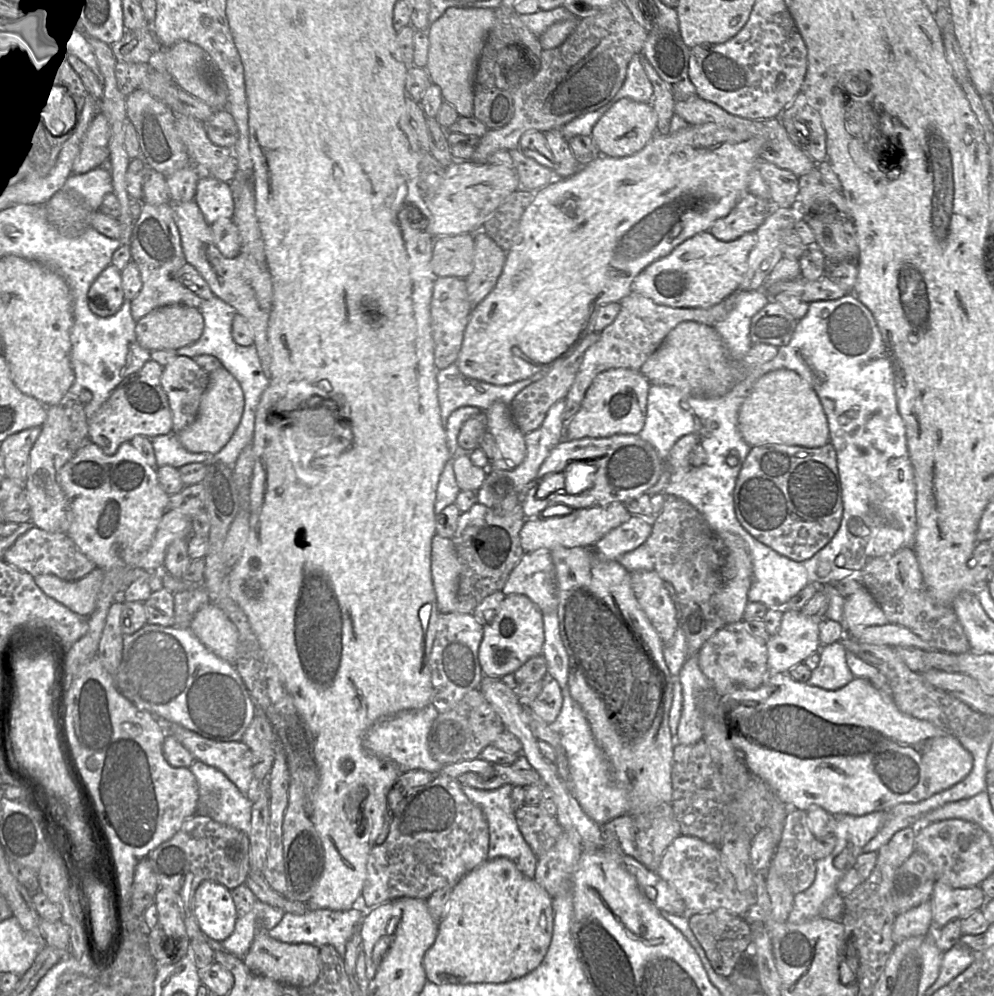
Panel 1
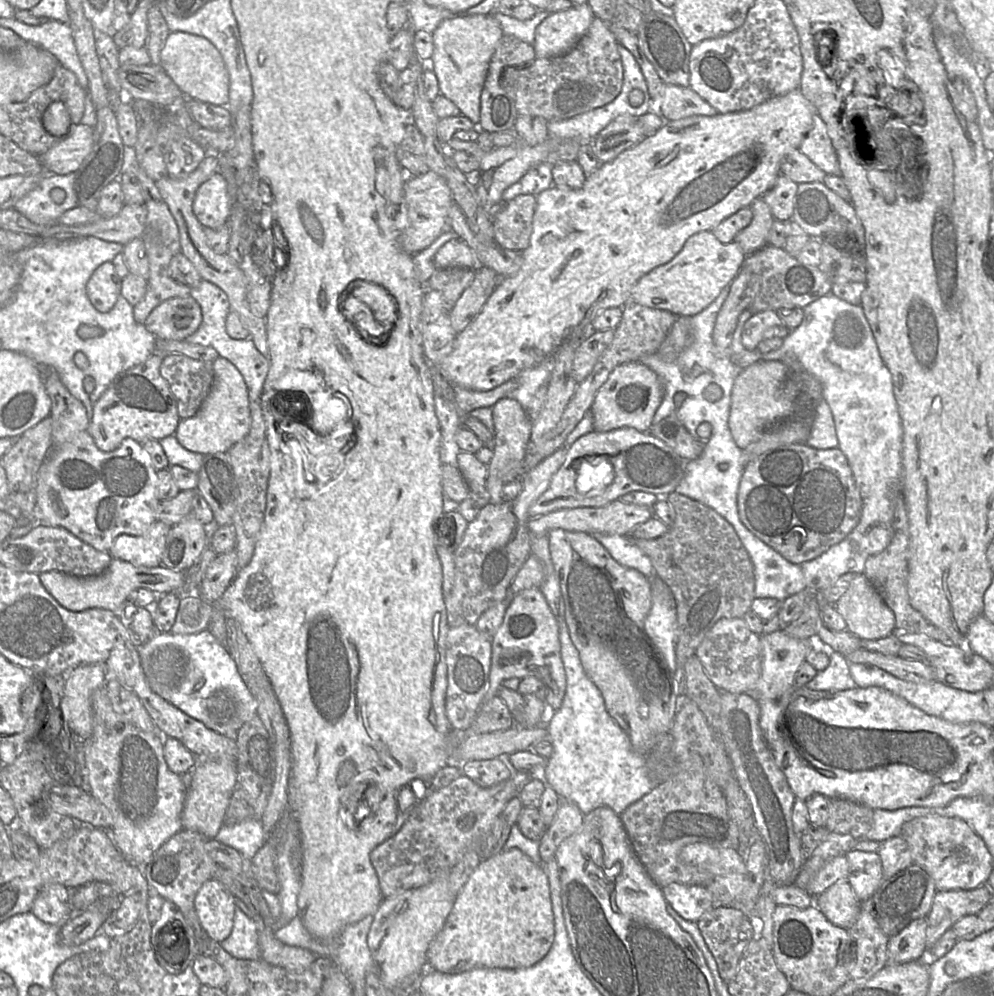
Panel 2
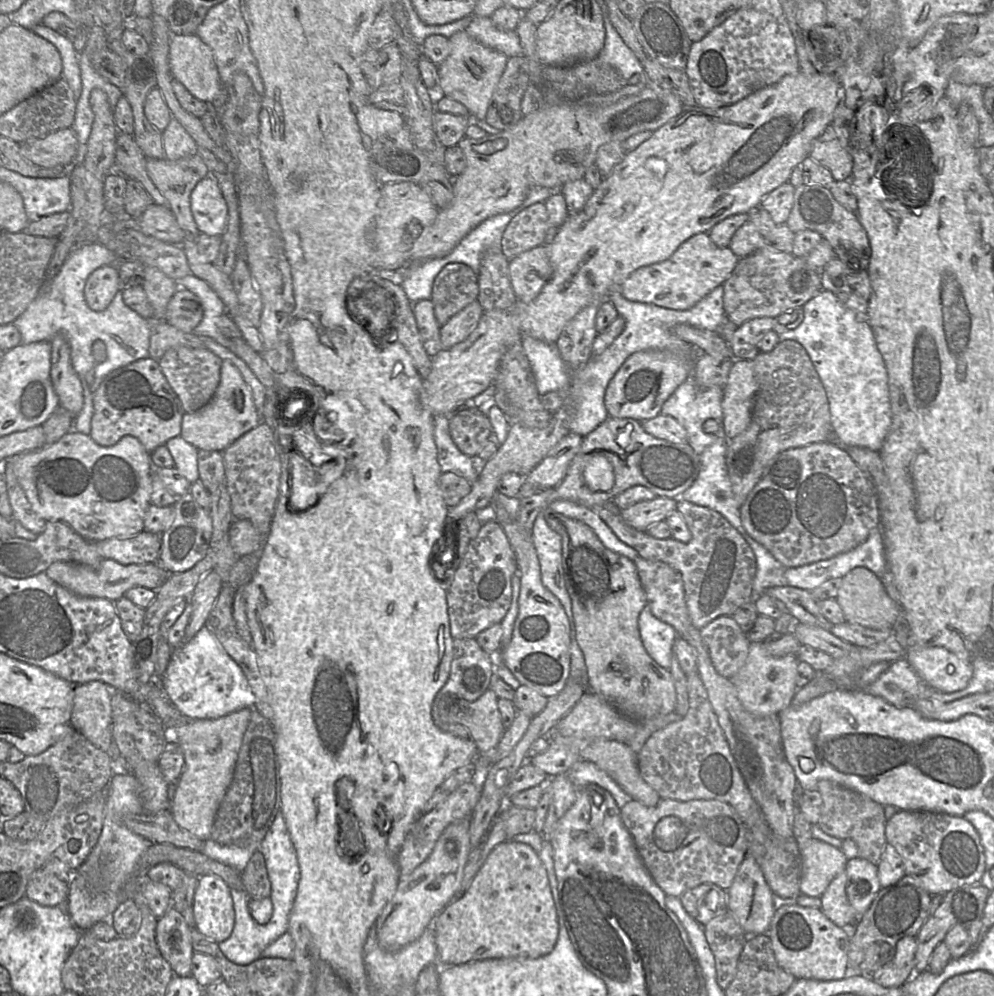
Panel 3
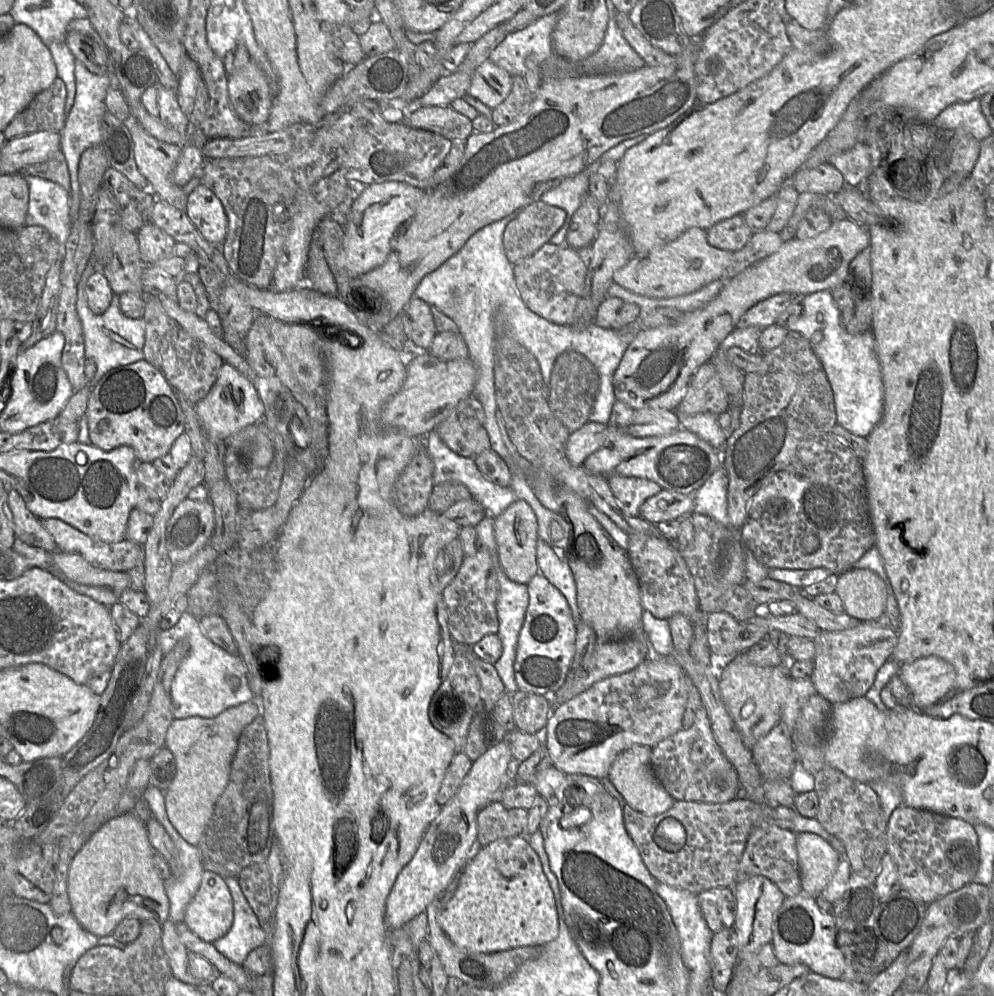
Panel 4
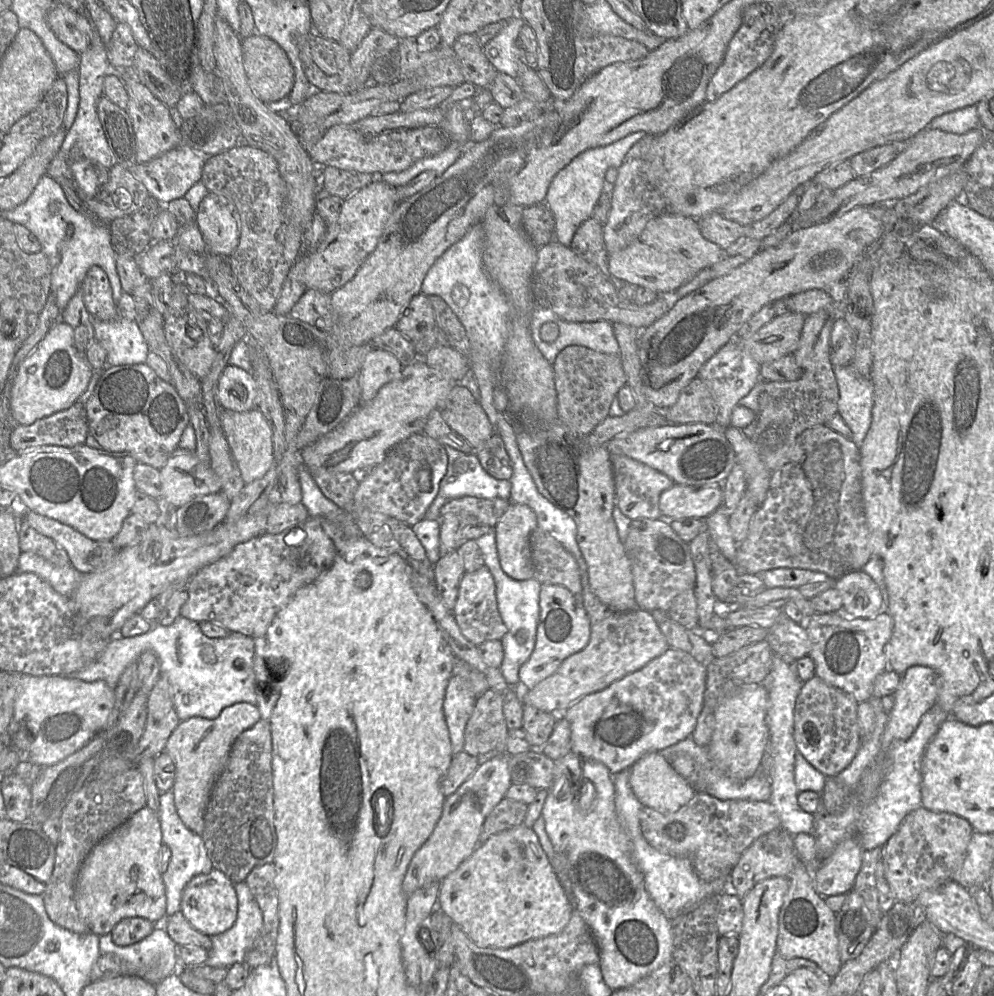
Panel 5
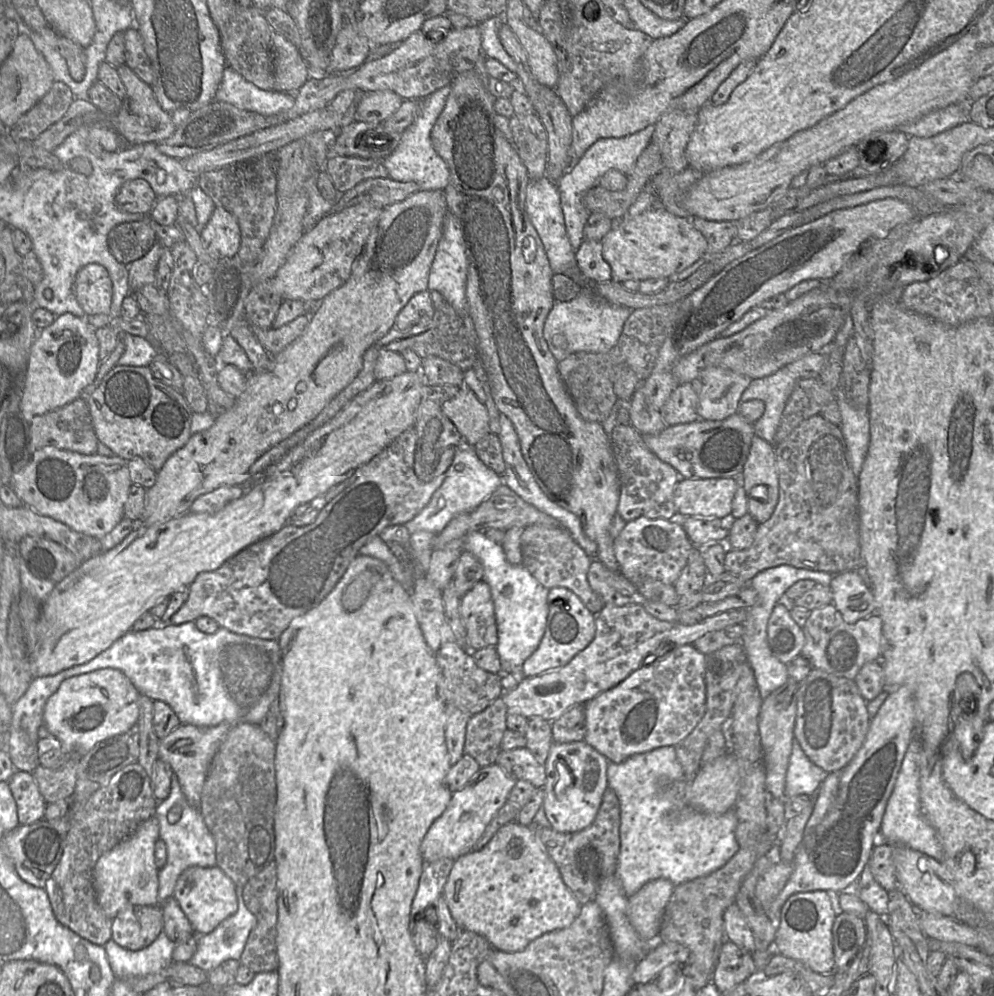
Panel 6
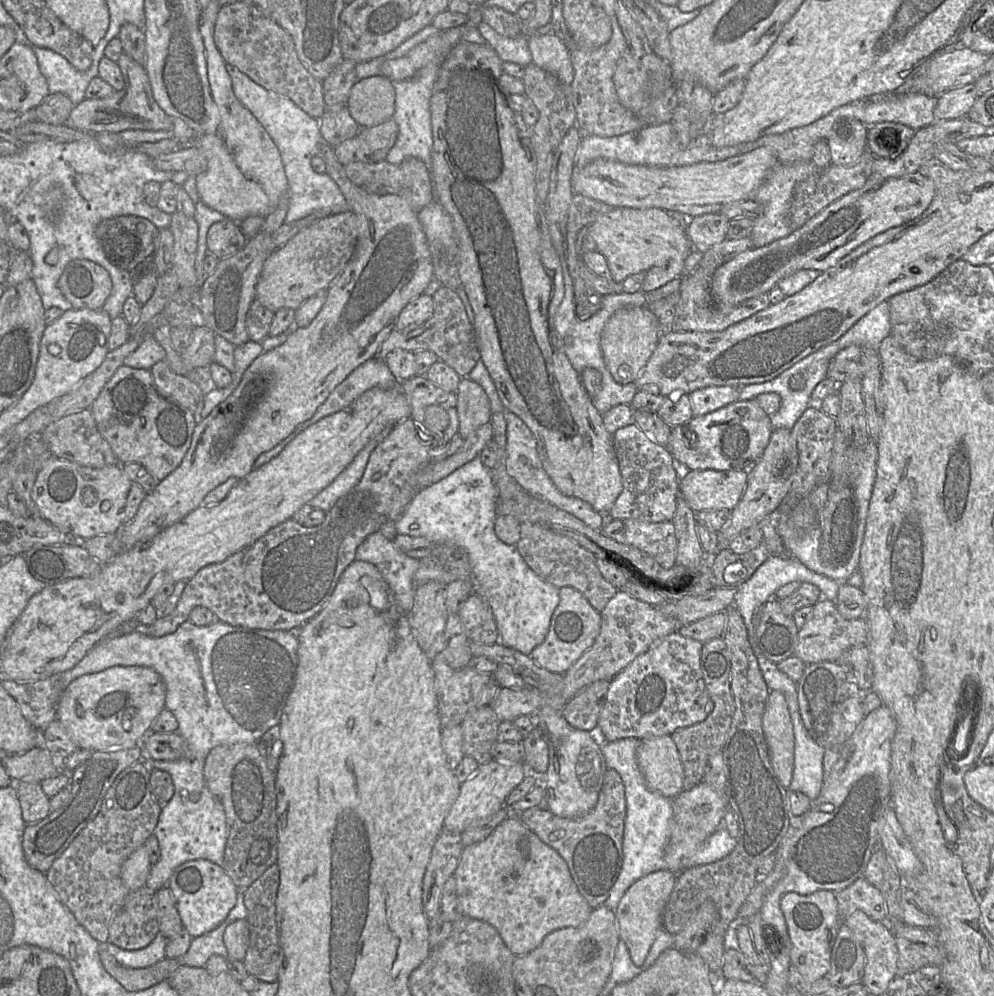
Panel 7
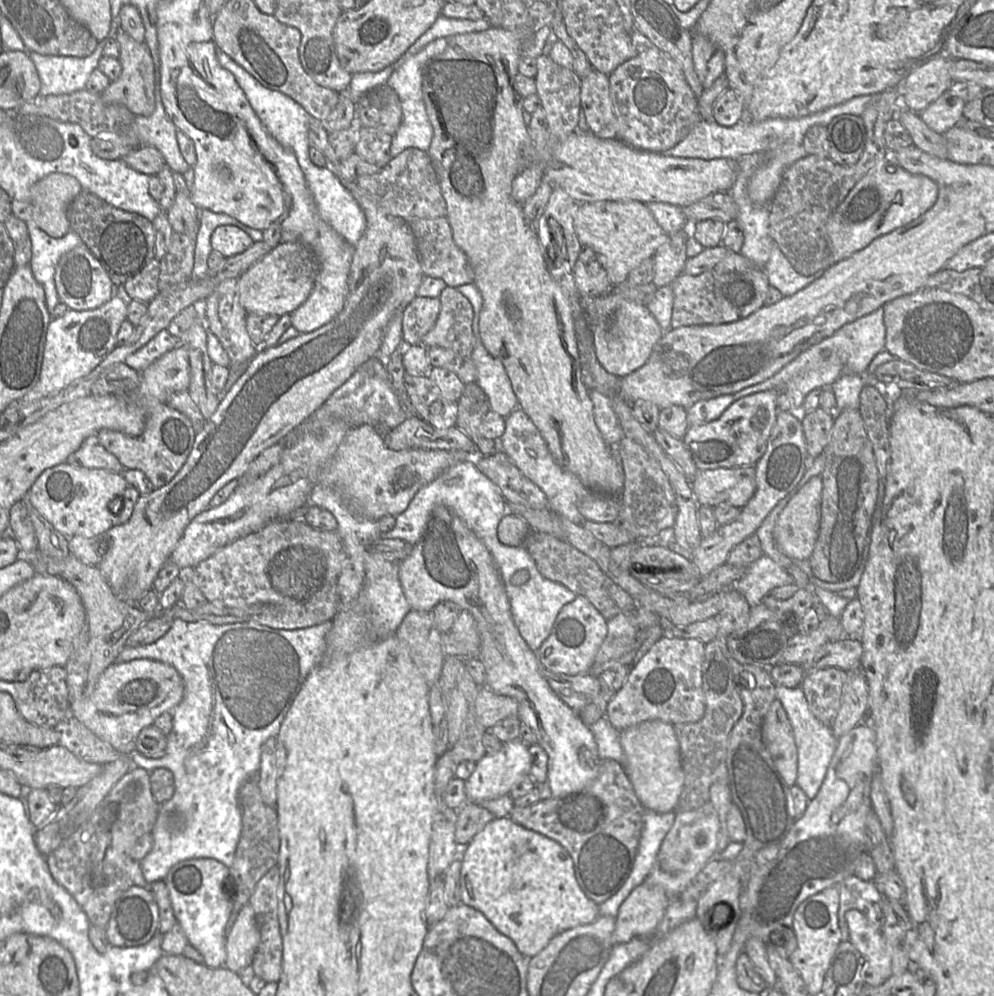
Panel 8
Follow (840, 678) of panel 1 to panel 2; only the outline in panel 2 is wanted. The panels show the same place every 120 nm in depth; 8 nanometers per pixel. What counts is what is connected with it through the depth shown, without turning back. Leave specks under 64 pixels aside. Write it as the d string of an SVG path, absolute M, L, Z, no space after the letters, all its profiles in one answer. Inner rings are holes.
M835 651L829 652L830 662L827 668L819 671L805 687L817 691L844 691L856 687L849 671L847 658Z

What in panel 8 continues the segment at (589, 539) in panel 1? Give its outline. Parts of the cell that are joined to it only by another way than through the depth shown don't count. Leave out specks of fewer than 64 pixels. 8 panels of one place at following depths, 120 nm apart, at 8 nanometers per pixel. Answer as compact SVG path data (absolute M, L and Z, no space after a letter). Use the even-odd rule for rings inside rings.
M755 467L698 470L690 486L699 505L742 508L756 489Z

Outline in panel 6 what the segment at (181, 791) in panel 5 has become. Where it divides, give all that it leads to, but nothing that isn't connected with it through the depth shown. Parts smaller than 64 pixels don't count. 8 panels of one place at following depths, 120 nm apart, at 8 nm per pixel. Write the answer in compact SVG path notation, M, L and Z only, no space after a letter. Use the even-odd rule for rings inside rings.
M222 722L215 726L200 727L192 724L180 724L159 741L158 755L177 775L181 790L187 802L200 810L201 792L213 757L224 738L235 724Z

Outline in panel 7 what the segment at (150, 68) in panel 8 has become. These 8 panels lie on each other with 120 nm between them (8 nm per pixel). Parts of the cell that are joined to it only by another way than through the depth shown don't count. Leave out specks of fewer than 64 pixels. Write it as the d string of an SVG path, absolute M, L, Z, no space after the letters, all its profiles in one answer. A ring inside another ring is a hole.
M122 52L118 66L124 79L124 88L102 99L84 99L74 106L65 126L93 134L102 132L120 133L125 130L161 131L171 130L173 118L168 116L155 101L151 84L144 65Z

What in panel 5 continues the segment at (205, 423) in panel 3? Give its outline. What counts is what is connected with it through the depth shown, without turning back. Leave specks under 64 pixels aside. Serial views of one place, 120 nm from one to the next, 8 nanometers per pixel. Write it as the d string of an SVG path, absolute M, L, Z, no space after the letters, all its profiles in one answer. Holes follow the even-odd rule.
M229 364L219 378L217 398L223 409L244 412L255 408L258 390L253 374Z

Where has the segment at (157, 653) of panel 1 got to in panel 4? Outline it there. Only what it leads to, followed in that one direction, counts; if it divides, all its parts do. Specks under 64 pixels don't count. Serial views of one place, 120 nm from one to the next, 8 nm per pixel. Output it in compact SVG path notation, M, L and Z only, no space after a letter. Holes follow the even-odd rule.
M185 611L178 623L172 628L159 632L159 643L165 654L173 650L177 642L186 638L190 642L190 651L182 660L175 674L171 689L172 711L174 719L182 719L191 716L213 718L227 708L252 701L255 697L247 680L247 669L244 661L239 655L232 655L207 638L201 628L199 619L190 612Z

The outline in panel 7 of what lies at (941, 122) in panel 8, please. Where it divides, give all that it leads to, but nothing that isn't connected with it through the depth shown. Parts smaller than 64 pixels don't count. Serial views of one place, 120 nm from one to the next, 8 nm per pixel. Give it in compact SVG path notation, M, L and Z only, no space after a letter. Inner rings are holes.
M974 83L945 92L938 97L934 109L935 122L966 117L978 97Z

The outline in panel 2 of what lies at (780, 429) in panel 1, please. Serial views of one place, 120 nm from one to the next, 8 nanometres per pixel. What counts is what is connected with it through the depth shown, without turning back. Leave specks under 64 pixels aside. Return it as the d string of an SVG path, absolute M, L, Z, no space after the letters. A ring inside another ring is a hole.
M761 360L746 367L735 378L731 391L728 425L736 445L745 449L769 426L791 416L796 397L796 386L788 377L787 366L780 360ZM821 400L815 408L810 435L805 444L816 449L836 448L838 445L832 413L825 400Z

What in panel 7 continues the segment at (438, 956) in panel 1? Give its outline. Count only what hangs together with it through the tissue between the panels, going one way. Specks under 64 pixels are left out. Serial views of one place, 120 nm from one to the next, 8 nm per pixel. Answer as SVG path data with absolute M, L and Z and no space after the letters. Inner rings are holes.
M513 814L503 820L486 839L464 847L453 875L463 916L492 925L515 956L531 952L554 930L582 925L593 909L579 892L561 855Z

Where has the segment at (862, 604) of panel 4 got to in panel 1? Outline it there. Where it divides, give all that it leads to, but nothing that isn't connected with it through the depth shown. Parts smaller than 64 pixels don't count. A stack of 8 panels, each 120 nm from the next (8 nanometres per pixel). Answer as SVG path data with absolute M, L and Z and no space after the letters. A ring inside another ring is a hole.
M862 586L845 598L843 623L848 634L847 630L862 630L889 622L874 597Z

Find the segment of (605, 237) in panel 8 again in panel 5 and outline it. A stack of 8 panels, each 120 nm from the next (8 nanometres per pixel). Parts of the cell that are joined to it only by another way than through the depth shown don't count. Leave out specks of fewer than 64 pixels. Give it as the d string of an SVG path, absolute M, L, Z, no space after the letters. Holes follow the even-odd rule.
M663 212L648 221L641 234L627 247L608 255L610 278L644 287L657 294L666 294L680 288L694 278L701 270L719 262L725 251L701 234L695 218Z

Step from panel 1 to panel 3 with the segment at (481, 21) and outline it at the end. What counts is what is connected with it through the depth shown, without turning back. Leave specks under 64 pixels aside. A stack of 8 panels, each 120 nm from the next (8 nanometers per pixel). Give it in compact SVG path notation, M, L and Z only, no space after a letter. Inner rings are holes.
M467 31L449 37L450 51L438 66L438 92L465 105L470 115L477 120L486 117L493 92L505 70L508 57L497 50L486 47L473 39Z

